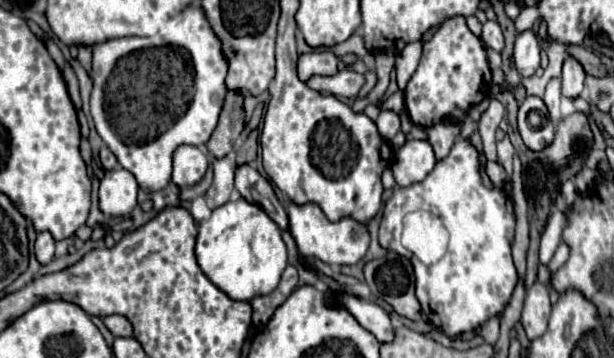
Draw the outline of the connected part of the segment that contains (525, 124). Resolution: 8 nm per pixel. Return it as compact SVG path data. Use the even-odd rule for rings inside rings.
M527 96L519 106L517 126L523 142L531 150L541 150L553 140L553 124L541 98Z

